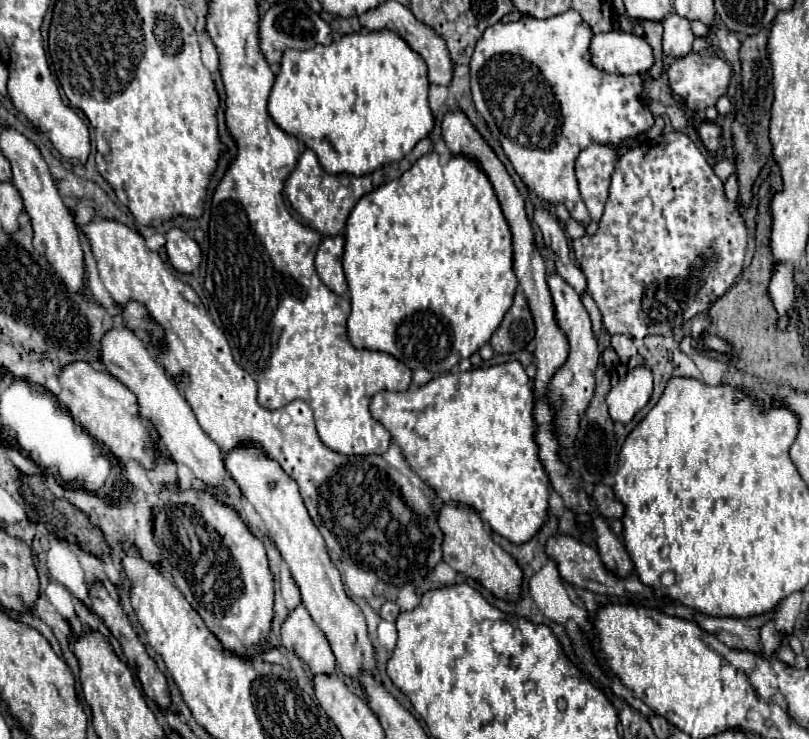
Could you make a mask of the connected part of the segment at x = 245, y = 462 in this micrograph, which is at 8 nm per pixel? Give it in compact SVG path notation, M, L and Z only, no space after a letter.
M254 441L240 443L228 453L224 453L224 467L240 487L244 499L248 499L256 513L262 517L272 541L276 543L278 551L290 567L290 573L300 589L302 603L310 611L316 625L326 633L342 671L352 679L356 679L362 669L376 675L374 647L366 633L364 615L360 607L346 595L340 571L330 559L326 543L316 525L312 523L308 509L304 507L296 481L292 481L280 467L280 463L270 459L264 449Z

